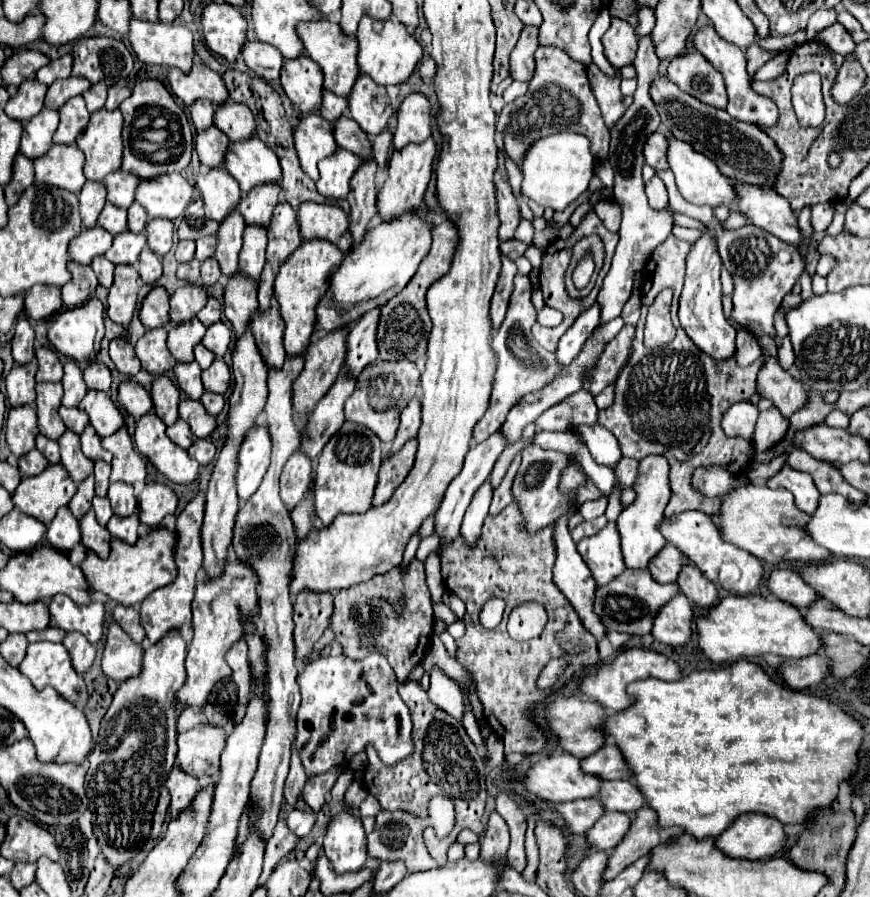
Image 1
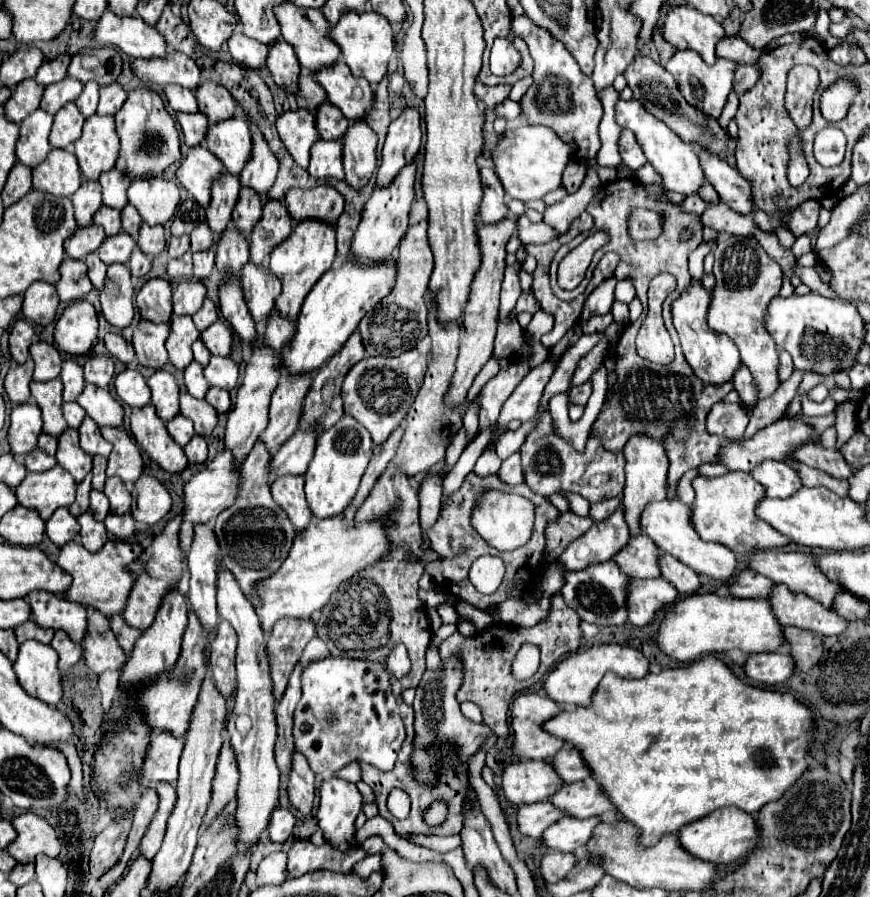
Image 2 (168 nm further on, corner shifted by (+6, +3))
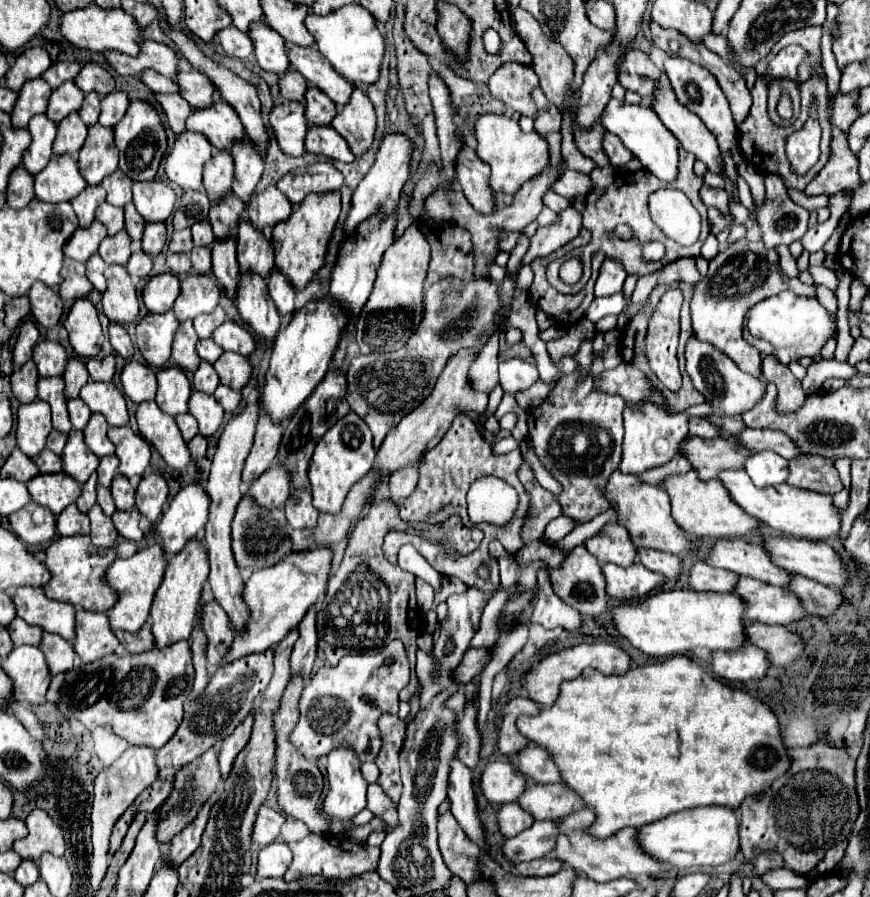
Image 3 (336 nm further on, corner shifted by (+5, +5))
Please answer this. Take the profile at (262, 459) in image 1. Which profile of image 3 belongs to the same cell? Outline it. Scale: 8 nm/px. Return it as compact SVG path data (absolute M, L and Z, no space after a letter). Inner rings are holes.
M199 481L185 485L169 503L167 511L159 519L155 533L165 547L165 555L171 557L179 553L191 539L199 535L199 531L209 521L209 493L201 487Z

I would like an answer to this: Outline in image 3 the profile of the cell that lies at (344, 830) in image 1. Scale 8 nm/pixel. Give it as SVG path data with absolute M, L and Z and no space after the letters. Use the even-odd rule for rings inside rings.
M335 749L327 755L329 791L323 811L331 819L353 819L365 809L367 781L359 773L359 761L351 749Z

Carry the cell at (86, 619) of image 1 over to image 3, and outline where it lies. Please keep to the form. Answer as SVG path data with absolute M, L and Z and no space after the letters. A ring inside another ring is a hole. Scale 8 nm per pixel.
M19 587L15 591L17 615L29 625L57 633L69 643L75 641L75 609L69 603L49 599L41 587Z

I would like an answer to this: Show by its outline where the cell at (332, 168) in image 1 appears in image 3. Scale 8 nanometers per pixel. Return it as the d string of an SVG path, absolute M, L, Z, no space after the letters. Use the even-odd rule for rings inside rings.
M309 127L307 137L305 137L305 151L313 155L325 155L333 161L341 163L353 163L355 157L349 151L345 139L333 131L333 127Z

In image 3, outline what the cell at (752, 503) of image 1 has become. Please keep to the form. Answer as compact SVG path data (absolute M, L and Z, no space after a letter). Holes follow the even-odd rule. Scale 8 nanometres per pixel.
M695 471L687 475L673 475L665 481L665 489L671 497L673 519L677 525L691 537L711 537L711 539L727 539L727 537L745 537L759 529L759 521L747 515L731 497L725 485L719 479L701 481Z

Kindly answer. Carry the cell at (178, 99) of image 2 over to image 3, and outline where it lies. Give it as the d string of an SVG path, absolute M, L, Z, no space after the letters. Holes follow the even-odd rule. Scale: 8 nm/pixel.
M145 71L145 75L141 75L141 81L155 93L181 93L177 81L165 79L163 75L157 75L157 71Z

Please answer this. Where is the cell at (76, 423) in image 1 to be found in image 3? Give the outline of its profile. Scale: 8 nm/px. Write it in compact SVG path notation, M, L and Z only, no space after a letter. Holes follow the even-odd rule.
M77 397L77 399L69 399L67 401L67 409L69 409L69 417L71 417L71 423L73 423L73 429L83 431L87 421L89 421L89 417L91 417L89 407L85 407L85 403Z

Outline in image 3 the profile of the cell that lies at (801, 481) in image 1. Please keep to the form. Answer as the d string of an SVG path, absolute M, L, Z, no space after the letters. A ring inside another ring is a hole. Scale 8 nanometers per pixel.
M761 451L747 459L745 471L757 487L773 487L787 481L789 461L773 451Z

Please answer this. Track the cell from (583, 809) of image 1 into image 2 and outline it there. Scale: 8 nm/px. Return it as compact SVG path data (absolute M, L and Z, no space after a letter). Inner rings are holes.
M530 803L530 805L520 805L516 811L516 823L518 831L526 837L540 837L548 825L564 817L552 803Z

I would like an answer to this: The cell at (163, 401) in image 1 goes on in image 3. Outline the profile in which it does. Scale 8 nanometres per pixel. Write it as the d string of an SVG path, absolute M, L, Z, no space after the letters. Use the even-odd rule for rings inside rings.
M169 367L157 373L157 405L163 413L175 417L187 413L187 399L191 395L191 383L179 367Z

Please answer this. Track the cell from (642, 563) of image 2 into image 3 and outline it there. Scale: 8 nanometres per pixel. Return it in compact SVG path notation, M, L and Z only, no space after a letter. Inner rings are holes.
M615 521L607 523L601 533L587 539L585 547L603 565L615 563L621 567L629 567L637 563L637 547L631 543L629 531L625 531L625 527Z

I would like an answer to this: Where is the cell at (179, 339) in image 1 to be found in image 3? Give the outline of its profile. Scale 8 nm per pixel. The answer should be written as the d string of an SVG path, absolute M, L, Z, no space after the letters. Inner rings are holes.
M187 319L179 325L179 329L175 331L175 339L173 339L173 353L171 359L175 361L177 367L185 369L185 371L195 371L199 367L199 355L195 353L195 343L197 343L197 333L193 329L193 321Z

